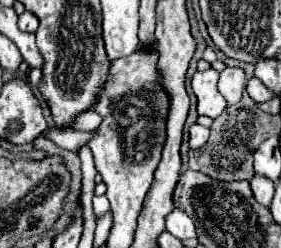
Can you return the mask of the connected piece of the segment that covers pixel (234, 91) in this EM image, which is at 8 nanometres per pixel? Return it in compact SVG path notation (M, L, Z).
M226 67L226 69L220 73L218 91L222 93L222 97L224 97L230 105L236 103L236 101L240 101L242 91L244 91L244 85L246 85L246 77L244 77L244 71L242 71L242 69Z

